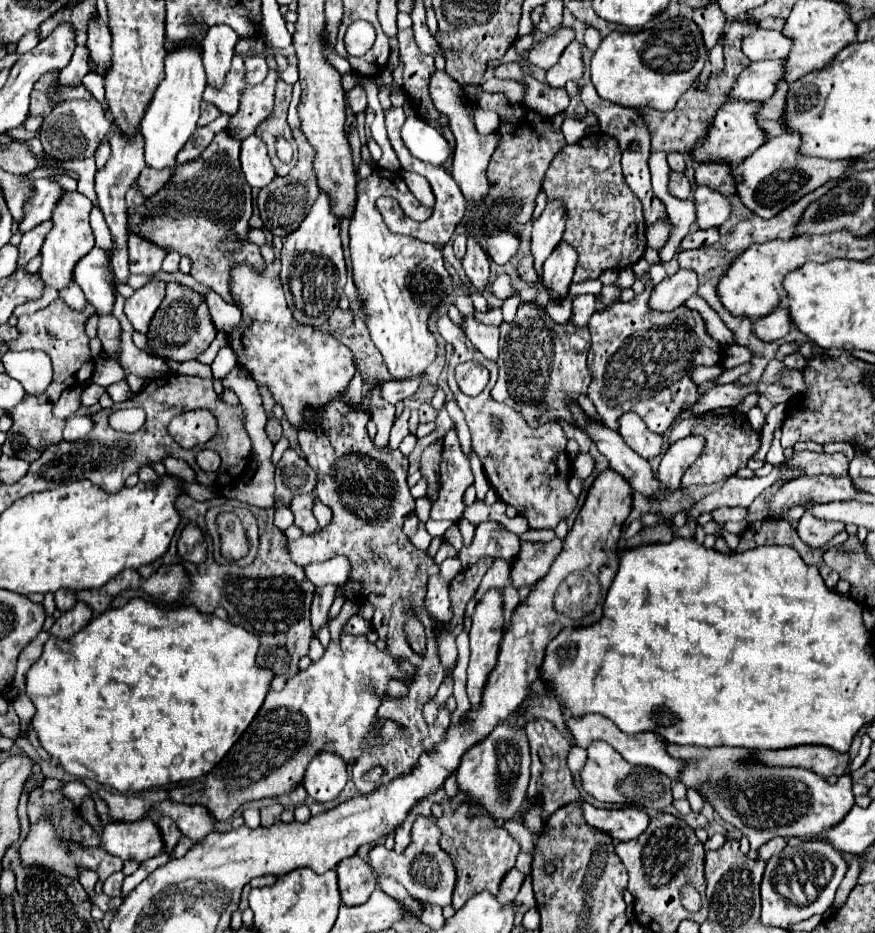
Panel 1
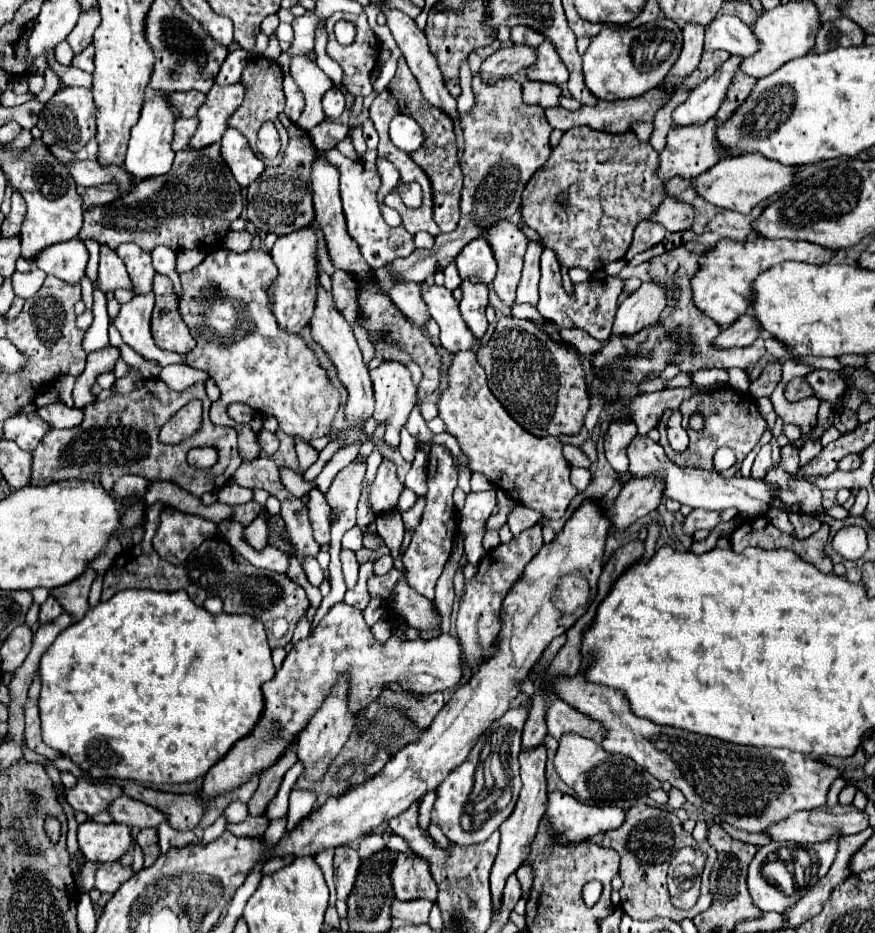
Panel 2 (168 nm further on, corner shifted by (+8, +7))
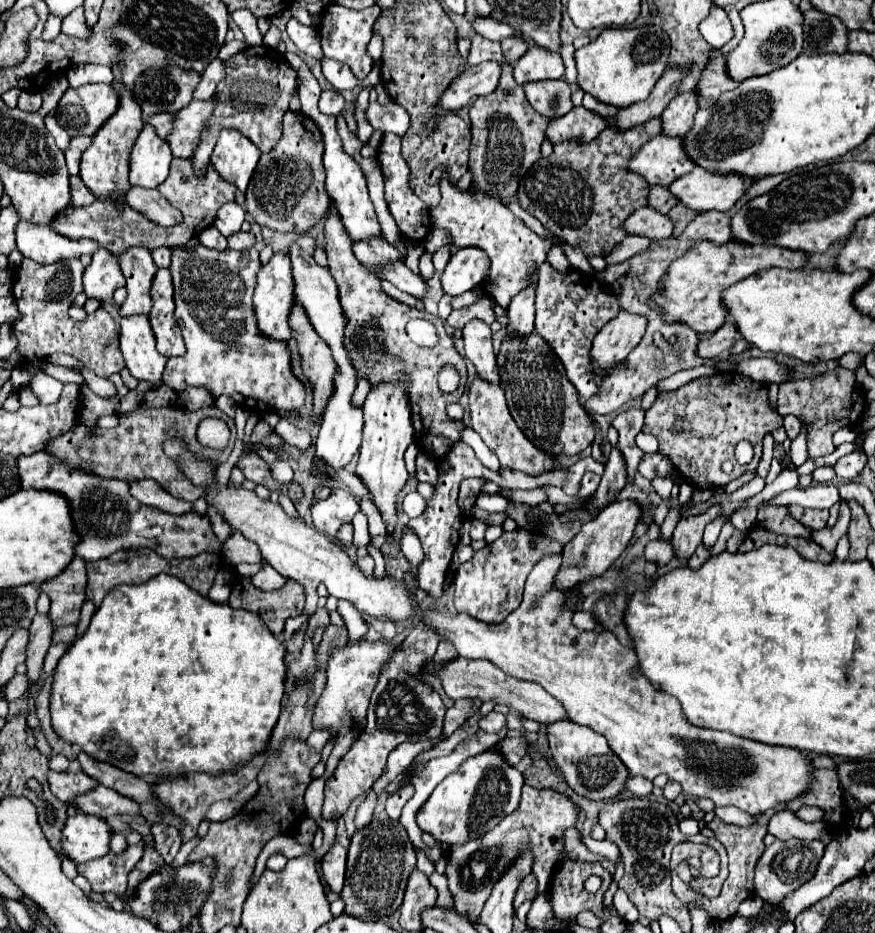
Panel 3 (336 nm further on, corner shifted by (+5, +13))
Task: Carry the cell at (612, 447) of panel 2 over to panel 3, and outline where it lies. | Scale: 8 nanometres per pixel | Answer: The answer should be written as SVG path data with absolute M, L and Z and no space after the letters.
M613 447L611 455L607 457L605 473L601 477L601 483L599 483L597 493L591 499L591 503L595 503L595 507L603 509L607 503L611 503L613 495L623 489L625 483L627 483L627 467L623 463L623 453L619 453L619 447Z

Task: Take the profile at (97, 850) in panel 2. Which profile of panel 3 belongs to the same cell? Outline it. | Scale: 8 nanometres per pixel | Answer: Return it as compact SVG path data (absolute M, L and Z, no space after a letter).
M77 813L63 827L63 851L77 863L99 859L109 853L113 829L105 819Z

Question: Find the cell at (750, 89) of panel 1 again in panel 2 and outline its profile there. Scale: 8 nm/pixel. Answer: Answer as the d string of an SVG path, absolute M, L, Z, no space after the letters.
M730 57L722 63L714 75L702 81L698 87L692 89L690 97L678 105L672 113L672 121L676 127L686 125L702 125L714 117L720 101L724 101L724 93L728 89L728 81L732 81L732 73L740 69L742 57Z

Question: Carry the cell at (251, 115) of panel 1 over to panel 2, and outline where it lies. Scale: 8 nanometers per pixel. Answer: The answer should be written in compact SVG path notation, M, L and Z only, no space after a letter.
M240 83L228 87L214 85L198 109L198 129L194 131L188 147L204 149L212 143L218 143L222 133L228 129L228 117L240 107L242 99L244 87Z

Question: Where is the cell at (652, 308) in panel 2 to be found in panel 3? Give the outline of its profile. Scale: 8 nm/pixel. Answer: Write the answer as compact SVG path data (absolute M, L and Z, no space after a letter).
M619 311L619 315L611 319L593 341L591 349L593 365L599 365L605 371L609 371L615 363L625 361L627 355L639 345L645 327L647 319L643 319L643 315Z

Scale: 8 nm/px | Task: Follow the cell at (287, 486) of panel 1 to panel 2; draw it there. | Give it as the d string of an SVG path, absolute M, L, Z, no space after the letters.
M262 429L260 433L258 433L258 443L260 443L260 447L262 447L262 451L264 453L268 453L268 455L274 455L276 451L278 451L278 437L274 435L274 433L270 433L270 431L266 431L266 429Z

